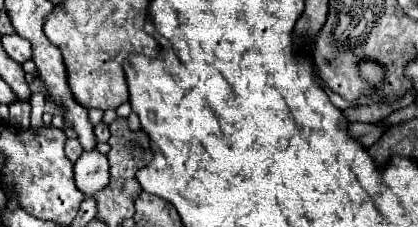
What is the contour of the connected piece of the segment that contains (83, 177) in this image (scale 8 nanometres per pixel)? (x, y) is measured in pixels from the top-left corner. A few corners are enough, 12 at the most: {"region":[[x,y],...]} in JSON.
{"region":[[84,152],[74,164],[78,190],[96,194],[110,182],[108,158]]}

